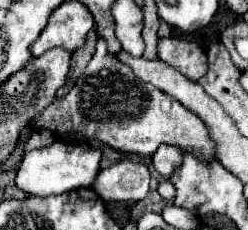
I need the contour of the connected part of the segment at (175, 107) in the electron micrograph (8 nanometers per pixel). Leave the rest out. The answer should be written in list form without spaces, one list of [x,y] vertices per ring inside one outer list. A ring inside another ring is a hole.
[[[100,36],[96,52],[74,88],[64,98],[56,98],[48,108],[44,108],[32,120],[32,128],[46,128],[58,136],[78,132],[88,140],[98,140],[114,150],[138,156],[152,156],[160,144],[174,144],[178,148],[188,148],[206,160],[214,158],[208,130],[204,134],[204,124],[196,118],[196,114],[180,108],[178,100],[170,98],[152,84],[140,82],[126,64],[120,64],[118,58],[106,50]]]

